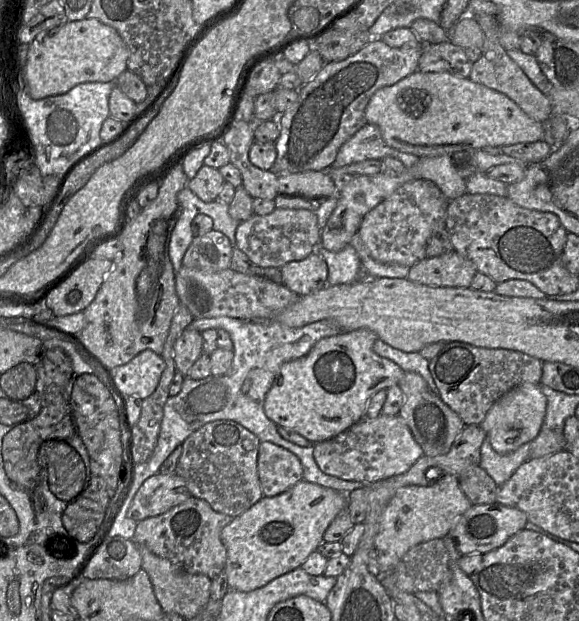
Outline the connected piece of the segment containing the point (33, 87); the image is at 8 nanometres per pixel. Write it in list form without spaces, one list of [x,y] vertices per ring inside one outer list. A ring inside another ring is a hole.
[[[95,18],[68,21],[41,32],[30,44],[25,82],[34,100],[67,93],[85,82],[115,82],[127,70],[129,50],[119,33]]]

